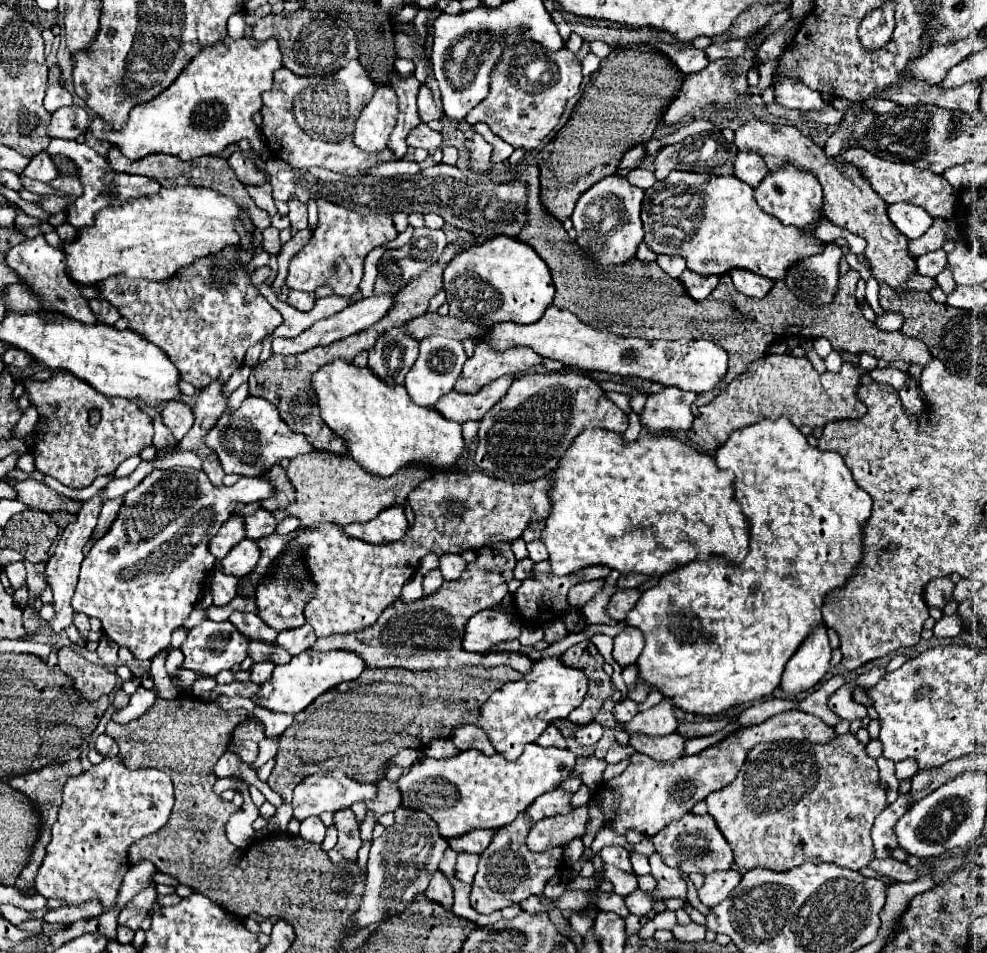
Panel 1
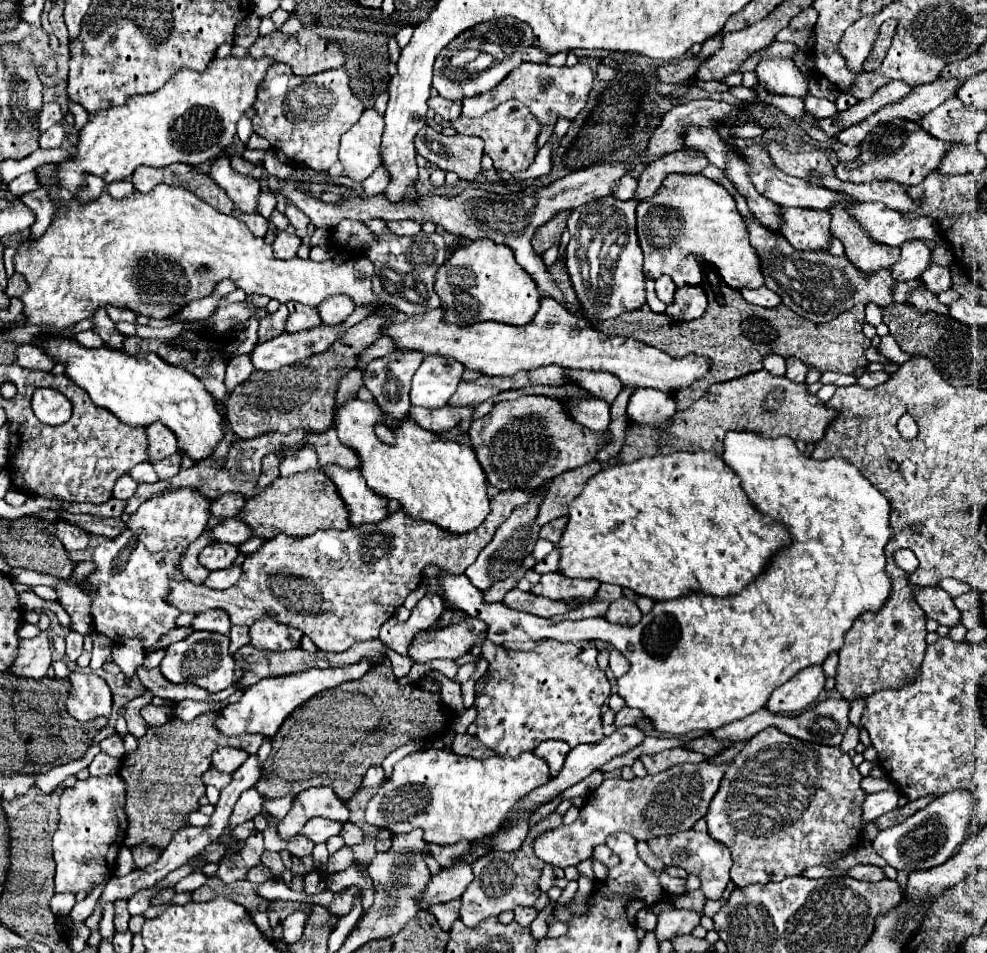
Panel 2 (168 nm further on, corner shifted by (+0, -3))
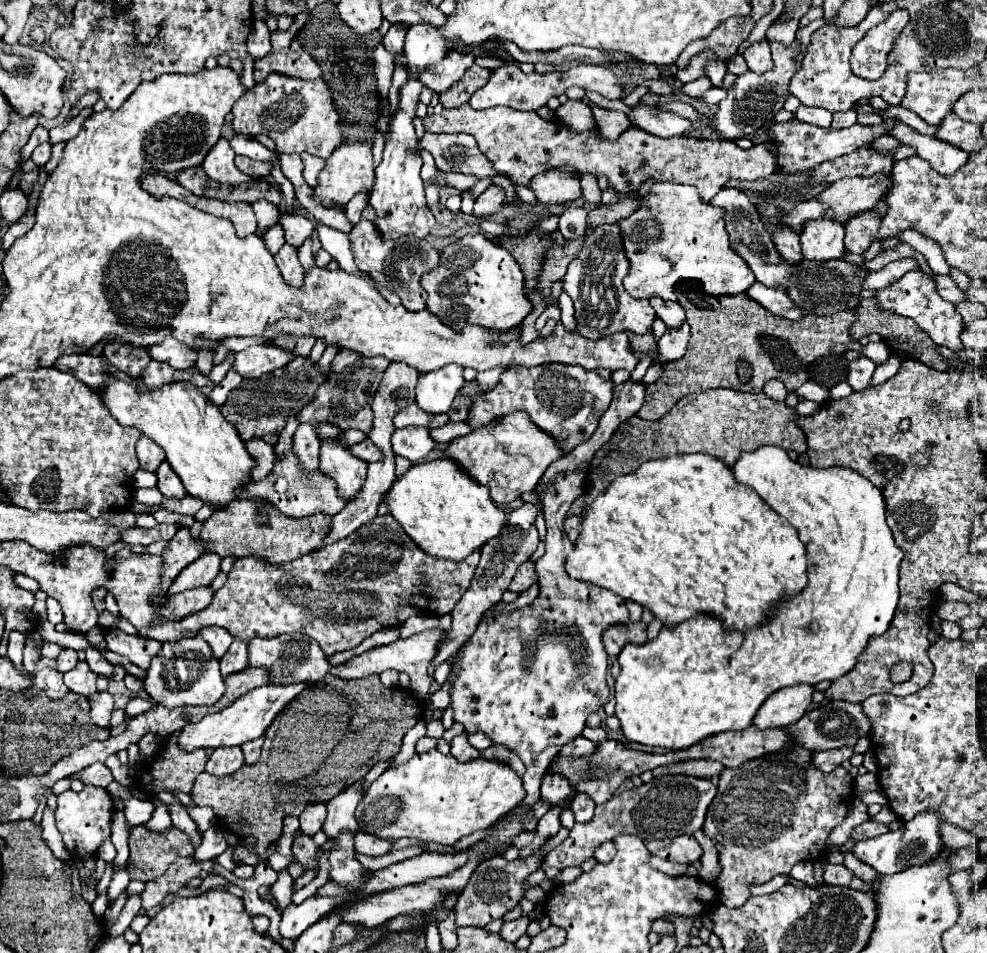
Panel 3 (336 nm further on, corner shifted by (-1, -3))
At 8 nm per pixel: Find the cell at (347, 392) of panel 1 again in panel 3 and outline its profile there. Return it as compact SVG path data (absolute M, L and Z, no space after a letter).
M448 457L412 465L392 483L382 501L416 545L434 557L452 561L468 557L476 547L496 537L506 521L504 511L492 501L490 491L474 481L458 461Z

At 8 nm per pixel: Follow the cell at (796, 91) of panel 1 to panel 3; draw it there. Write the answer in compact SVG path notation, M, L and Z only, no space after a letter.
M760 41L760 43L746 47L742 51L742 55L744 55L750 71L754 71L754 73L766 73L766 69L772 69L772 65L774 65L768 41Z

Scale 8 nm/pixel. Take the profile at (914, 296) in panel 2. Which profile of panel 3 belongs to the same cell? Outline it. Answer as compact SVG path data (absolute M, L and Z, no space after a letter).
M912 271L906 273L900 281L888 285L888 289L880 289L876 299L880 301L882 309L890 309L898 315L904 317L912 317L930 337L934 343L948 347L950 351L960 351L964 345L960 341L960 329L962 329L962 317L956 313L954 305L944 301L934 287L934 281L930 275L922 273L922 271Z

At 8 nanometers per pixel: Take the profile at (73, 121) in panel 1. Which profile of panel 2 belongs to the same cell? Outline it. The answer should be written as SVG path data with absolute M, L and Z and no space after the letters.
M57 123L57 125L53 125L51 129L47 129L47 131L41 135L39 145L41 145L41 149L55 149L55 147L61 147L61 143L65 141L65 135L67 135L65 127L63 127L61 123Z

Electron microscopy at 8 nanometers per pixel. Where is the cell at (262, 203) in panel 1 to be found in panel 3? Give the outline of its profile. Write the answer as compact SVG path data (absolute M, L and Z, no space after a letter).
M222 137L208 153L208 157L204 159L202 167L208 175L208 179L216 181L216 183L224 183L224 185L232 185L238 187L242 183L250 183L252 177L242 173L236 165L234 165L234 157L236 153L232 151L230 143Z

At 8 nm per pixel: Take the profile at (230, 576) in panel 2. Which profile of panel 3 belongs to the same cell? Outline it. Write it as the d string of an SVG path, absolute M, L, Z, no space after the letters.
M212 585L188 589L184 593L178 593L178 595L170 597L170 601L162 609L160 617L164 617L164 619L180 619L180 617L186 617L188 613L202 611L212 601L212 597L214 597Z

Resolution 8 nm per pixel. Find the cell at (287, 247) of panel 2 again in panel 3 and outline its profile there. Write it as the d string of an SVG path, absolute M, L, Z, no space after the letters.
M284 243L282 249L274 255L274 261L276 261L280 273L284 275L284 281L288 281L288 285L300 285L300 281L304 279L304 269L302 269L296 249L292 245Z

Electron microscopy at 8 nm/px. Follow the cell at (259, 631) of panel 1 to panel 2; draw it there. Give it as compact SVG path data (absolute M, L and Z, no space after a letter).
M233 625L233 627L231 627L231 633L229 633L229 641L231 641L231 645L229 645L231 655L235 655L239 647L243 647L243 645L249 643L249 629L247 629L247 627L237 627L237 625Z

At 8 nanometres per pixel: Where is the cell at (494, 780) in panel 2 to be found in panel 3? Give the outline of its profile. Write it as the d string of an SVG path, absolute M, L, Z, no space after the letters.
M432 749L414 755L408 763L388 767L358 803L360 831L382 839L414 837L440 845L454 845L460 837L488 829L502 815L524 801L522 777L506 763L494 759L458 761Z

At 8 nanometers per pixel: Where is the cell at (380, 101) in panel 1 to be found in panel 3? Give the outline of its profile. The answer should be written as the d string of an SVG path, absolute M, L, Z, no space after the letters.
M354 141L340 145L332 157L326 161L326 167L318 179L318 185L314 187L314 197L324 205L332 207L334 203L346 205L356 193L370 191L374 185L374 155L372 155L372 143L368 141Z

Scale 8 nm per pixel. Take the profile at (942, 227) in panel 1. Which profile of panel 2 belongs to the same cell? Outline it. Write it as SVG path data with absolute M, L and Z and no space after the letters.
M907 241L901 247L901 257L899 261L891 267L891 273L895 275L897 281L911 281L911 279L919 279L923 269L927 269L927 265L931 263L929 257L929 247L923 241Z

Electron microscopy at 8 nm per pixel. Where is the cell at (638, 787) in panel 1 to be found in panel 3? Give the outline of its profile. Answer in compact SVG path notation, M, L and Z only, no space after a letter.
M662 775L654 777L650 783L640 787L632 787L624 793L612 795L606 803L596 807L596 815L586 823L576 823L570 835L554 847L546 857L544 863L548 867L566 869L566 867L580 867L594 855L594 849L614 837L628 833L638 835L640 839L666 839L666 837L680 837L686 833L694 833L702 829L706 811L716 797L716 785L712 779L704 777L690 777L690 775Z

